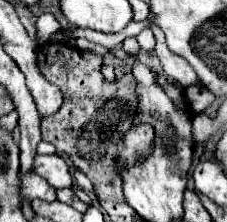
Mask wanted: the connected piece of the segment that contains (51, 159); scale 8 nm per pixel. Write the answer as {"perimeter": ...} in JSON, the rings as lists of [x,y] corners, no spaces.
{"perimeter":[[[36,154],[32,172],[46,178],[52,188],[72,188],[68,164],[58,154]]]}

